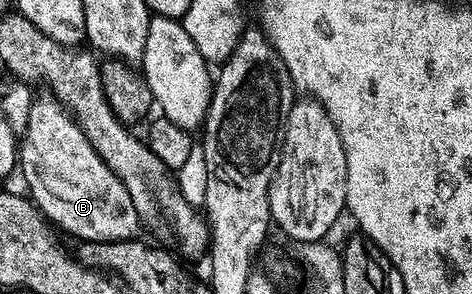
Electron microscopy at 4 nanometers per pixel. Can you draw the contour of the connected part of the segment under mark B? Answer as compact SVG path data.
M52 94L38 95L30 106L30 120L19 140L19 172L25 175L28 195L45 219L62 233L70 232L77 238L108 238L127 240L138 235L139 217L127 186L108 168L87 140L87 134L78 126L73 115Z

